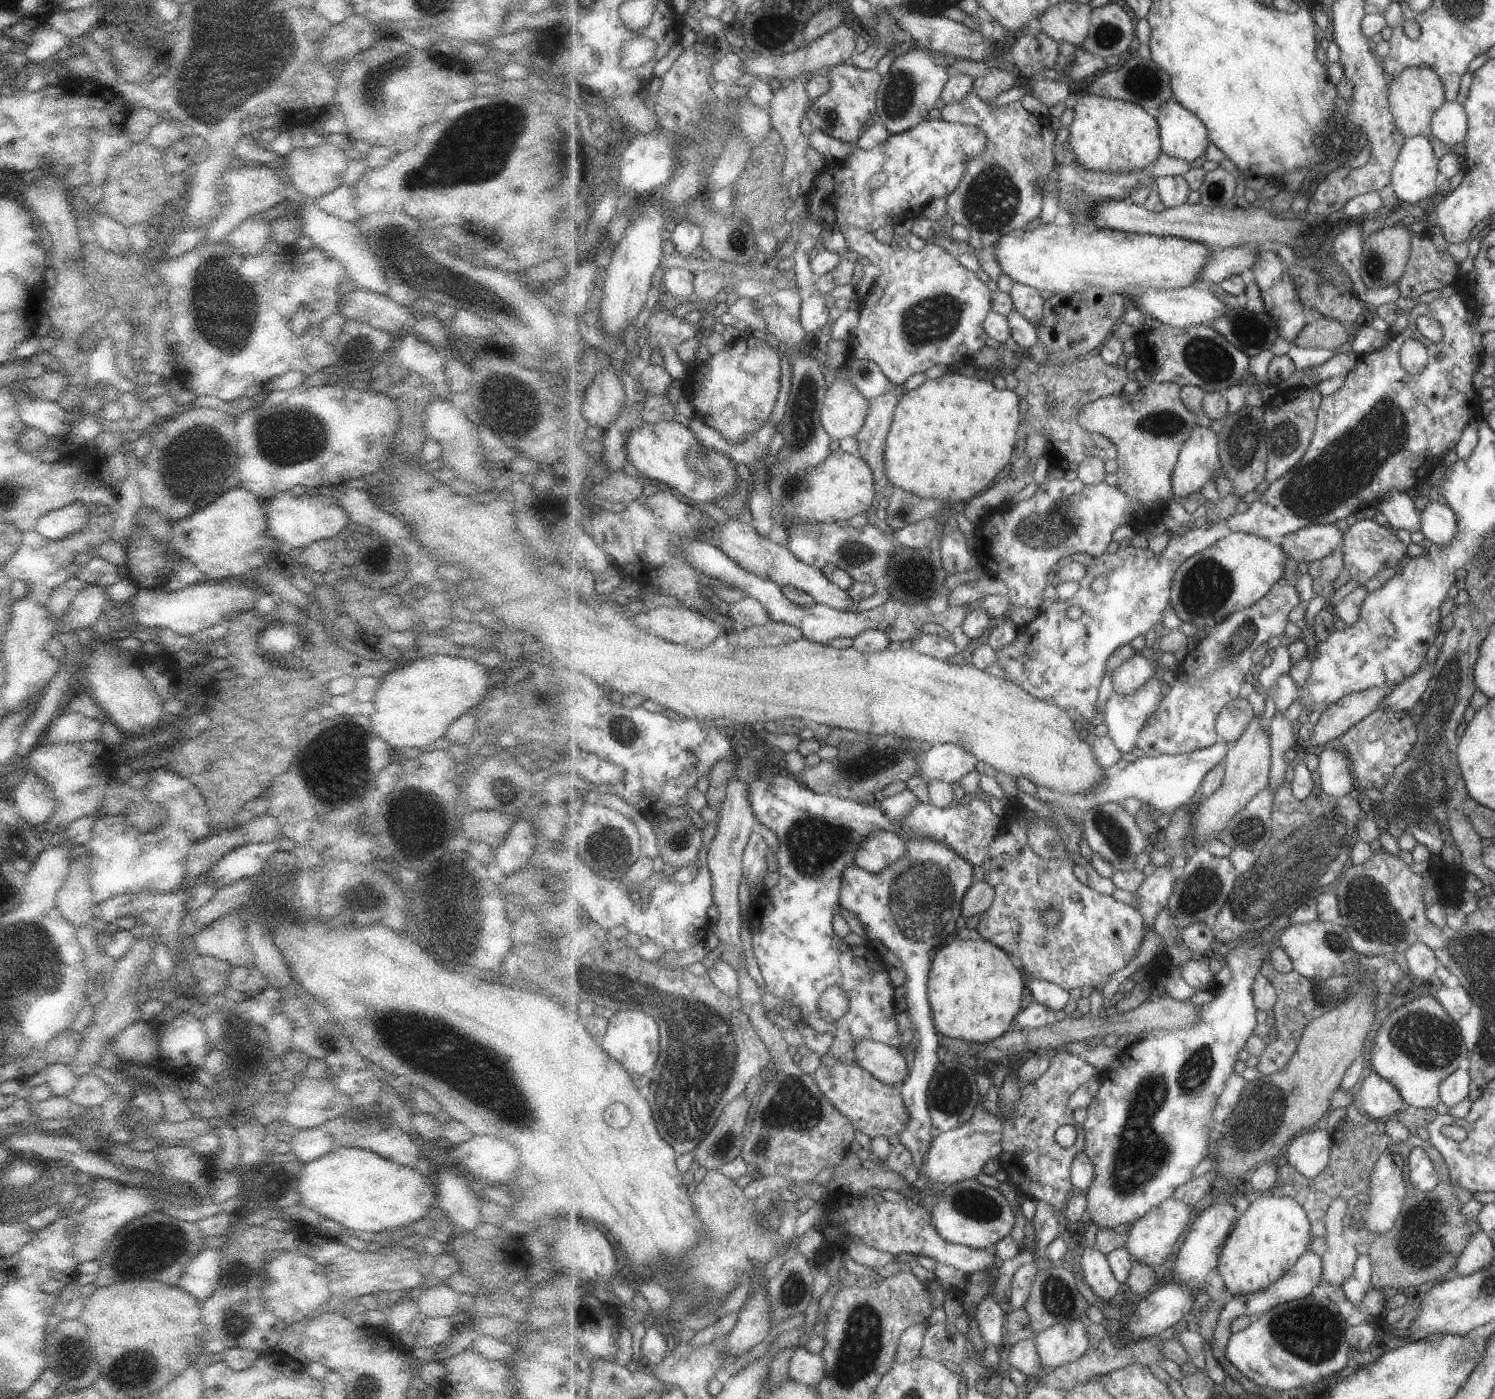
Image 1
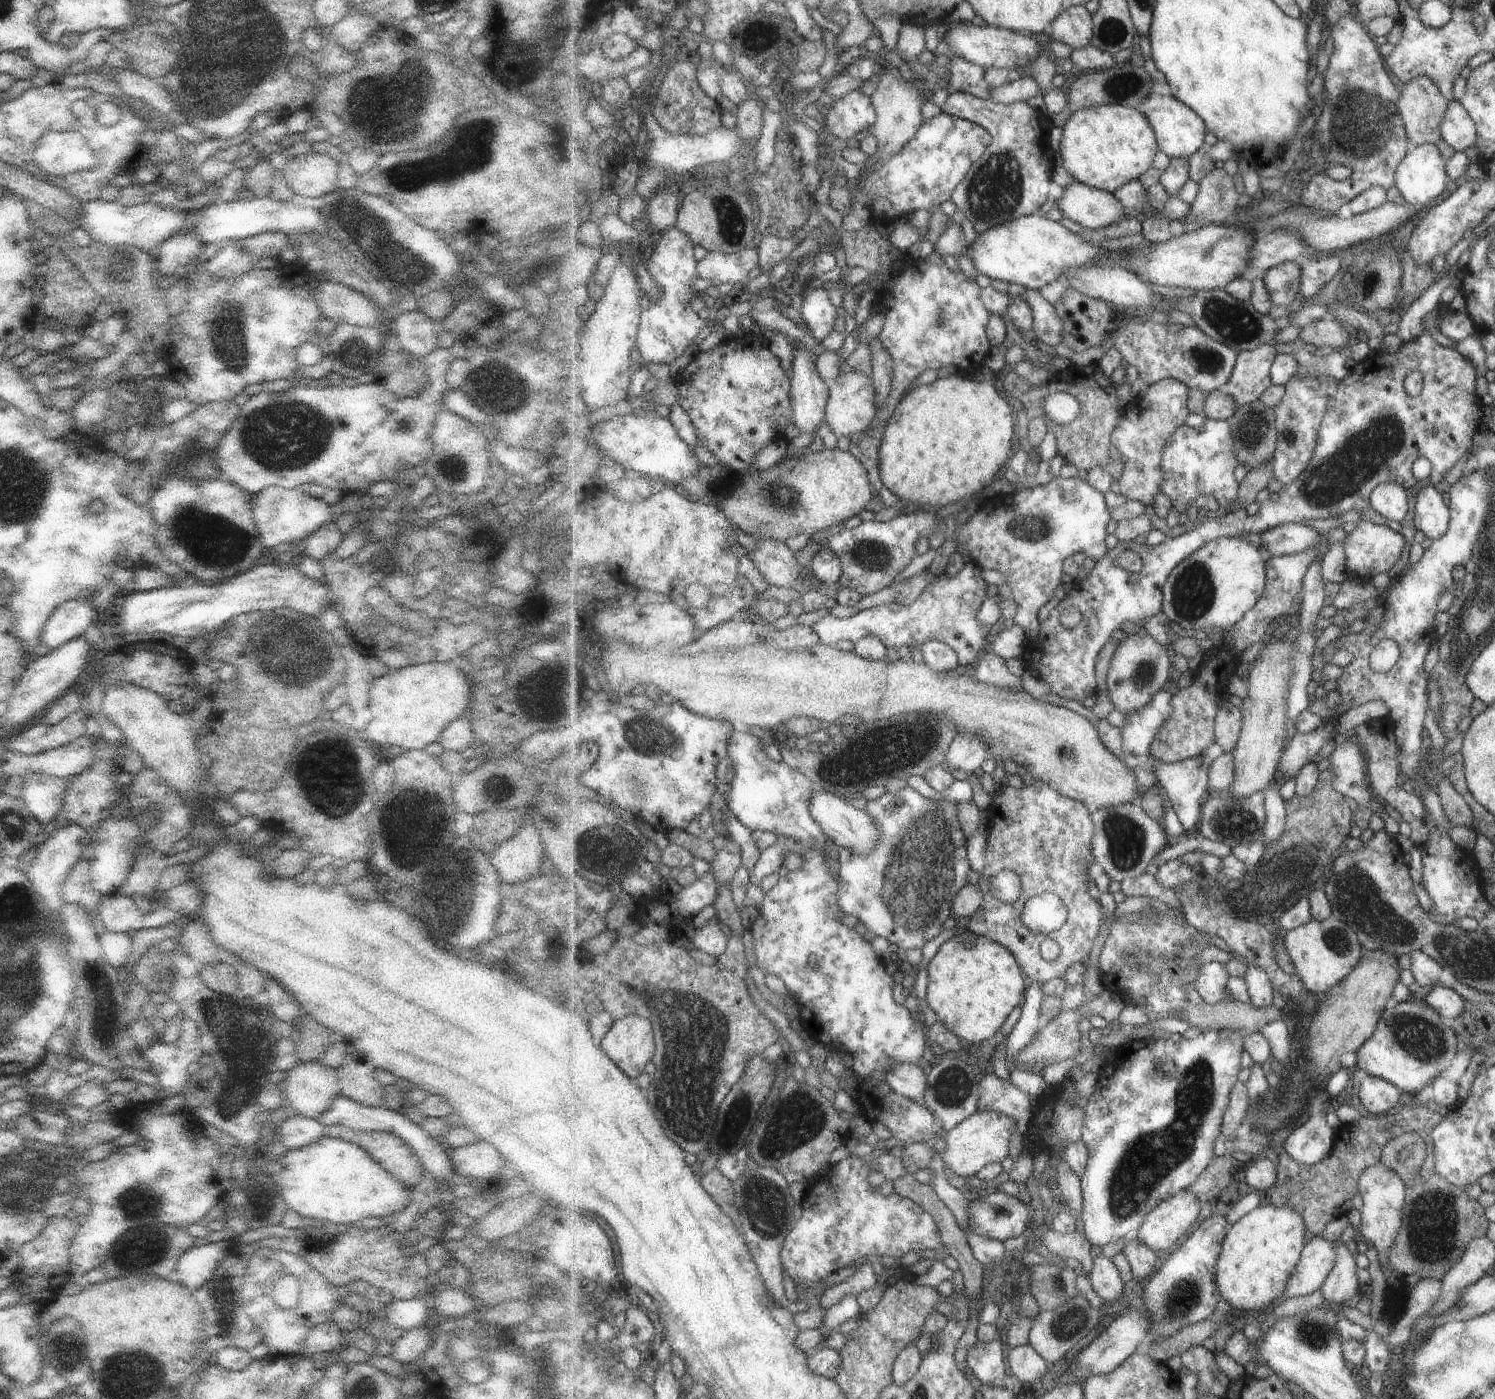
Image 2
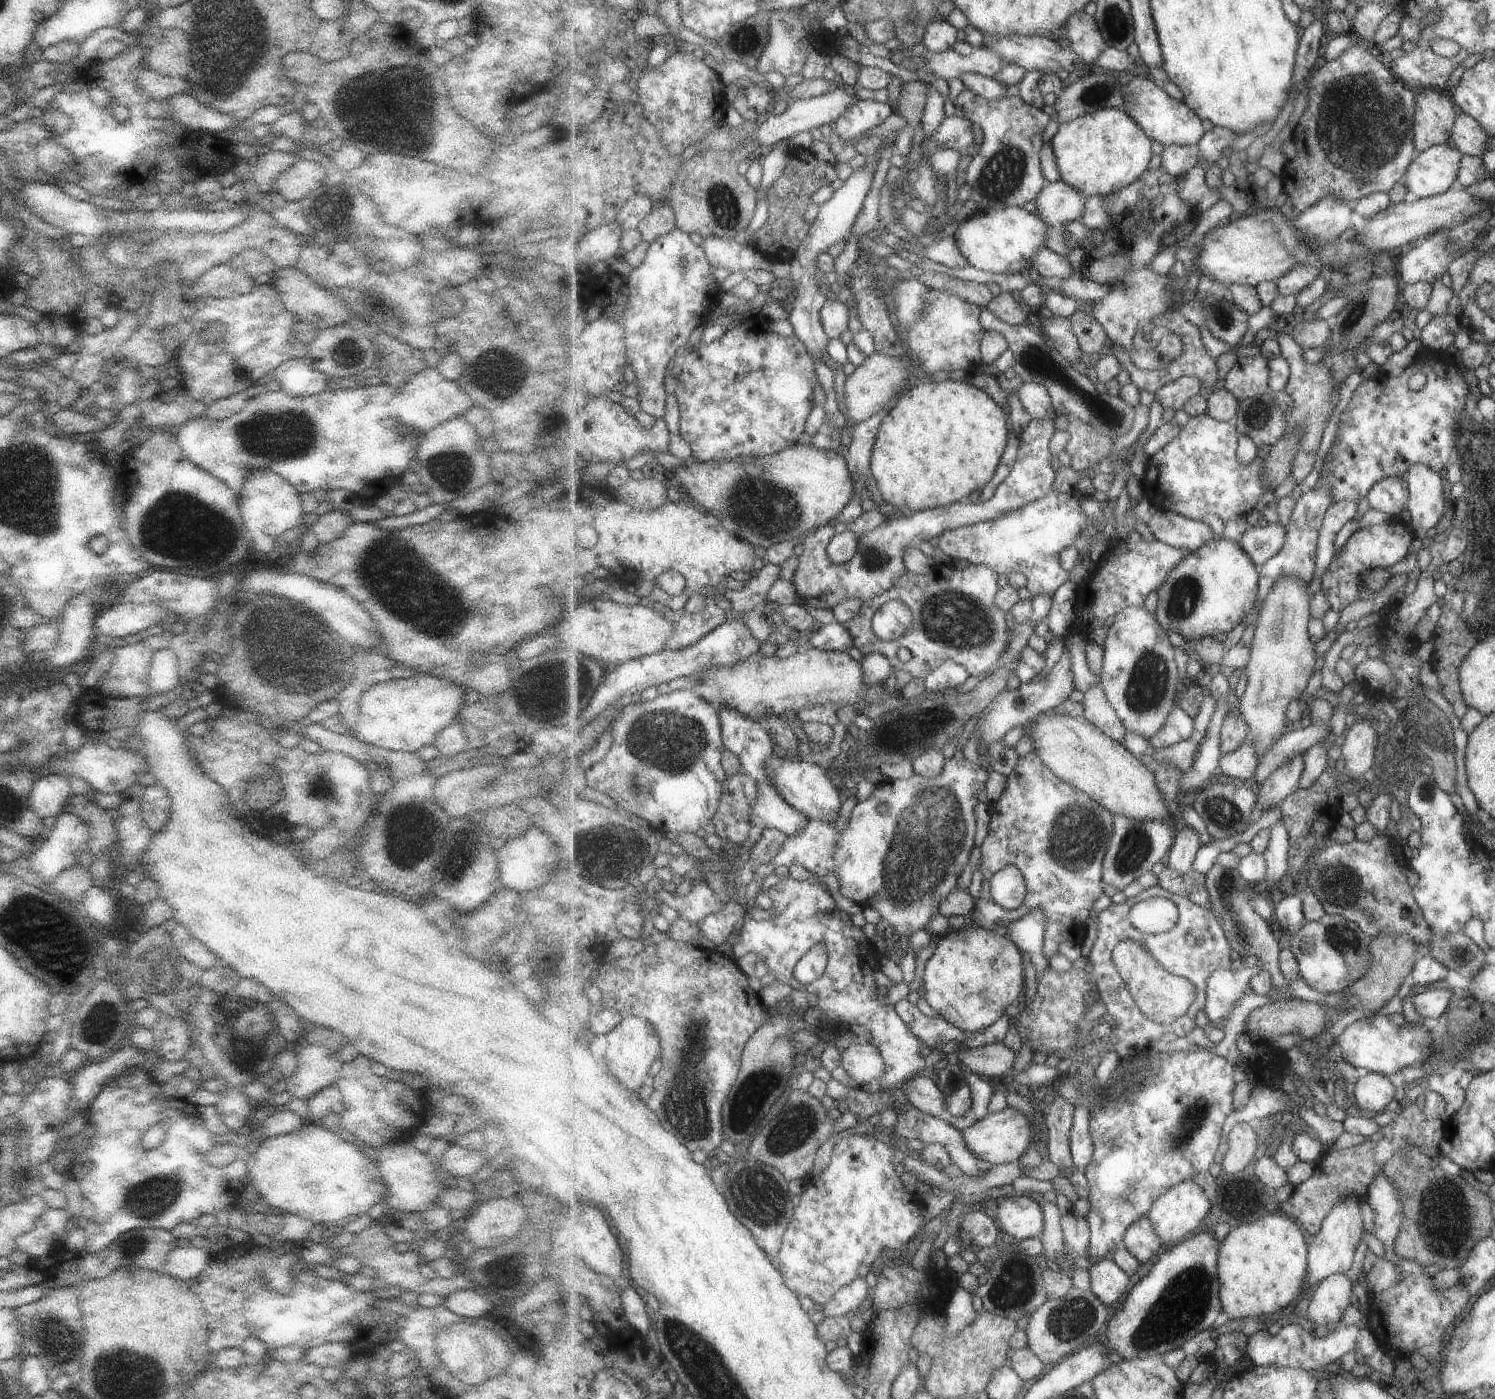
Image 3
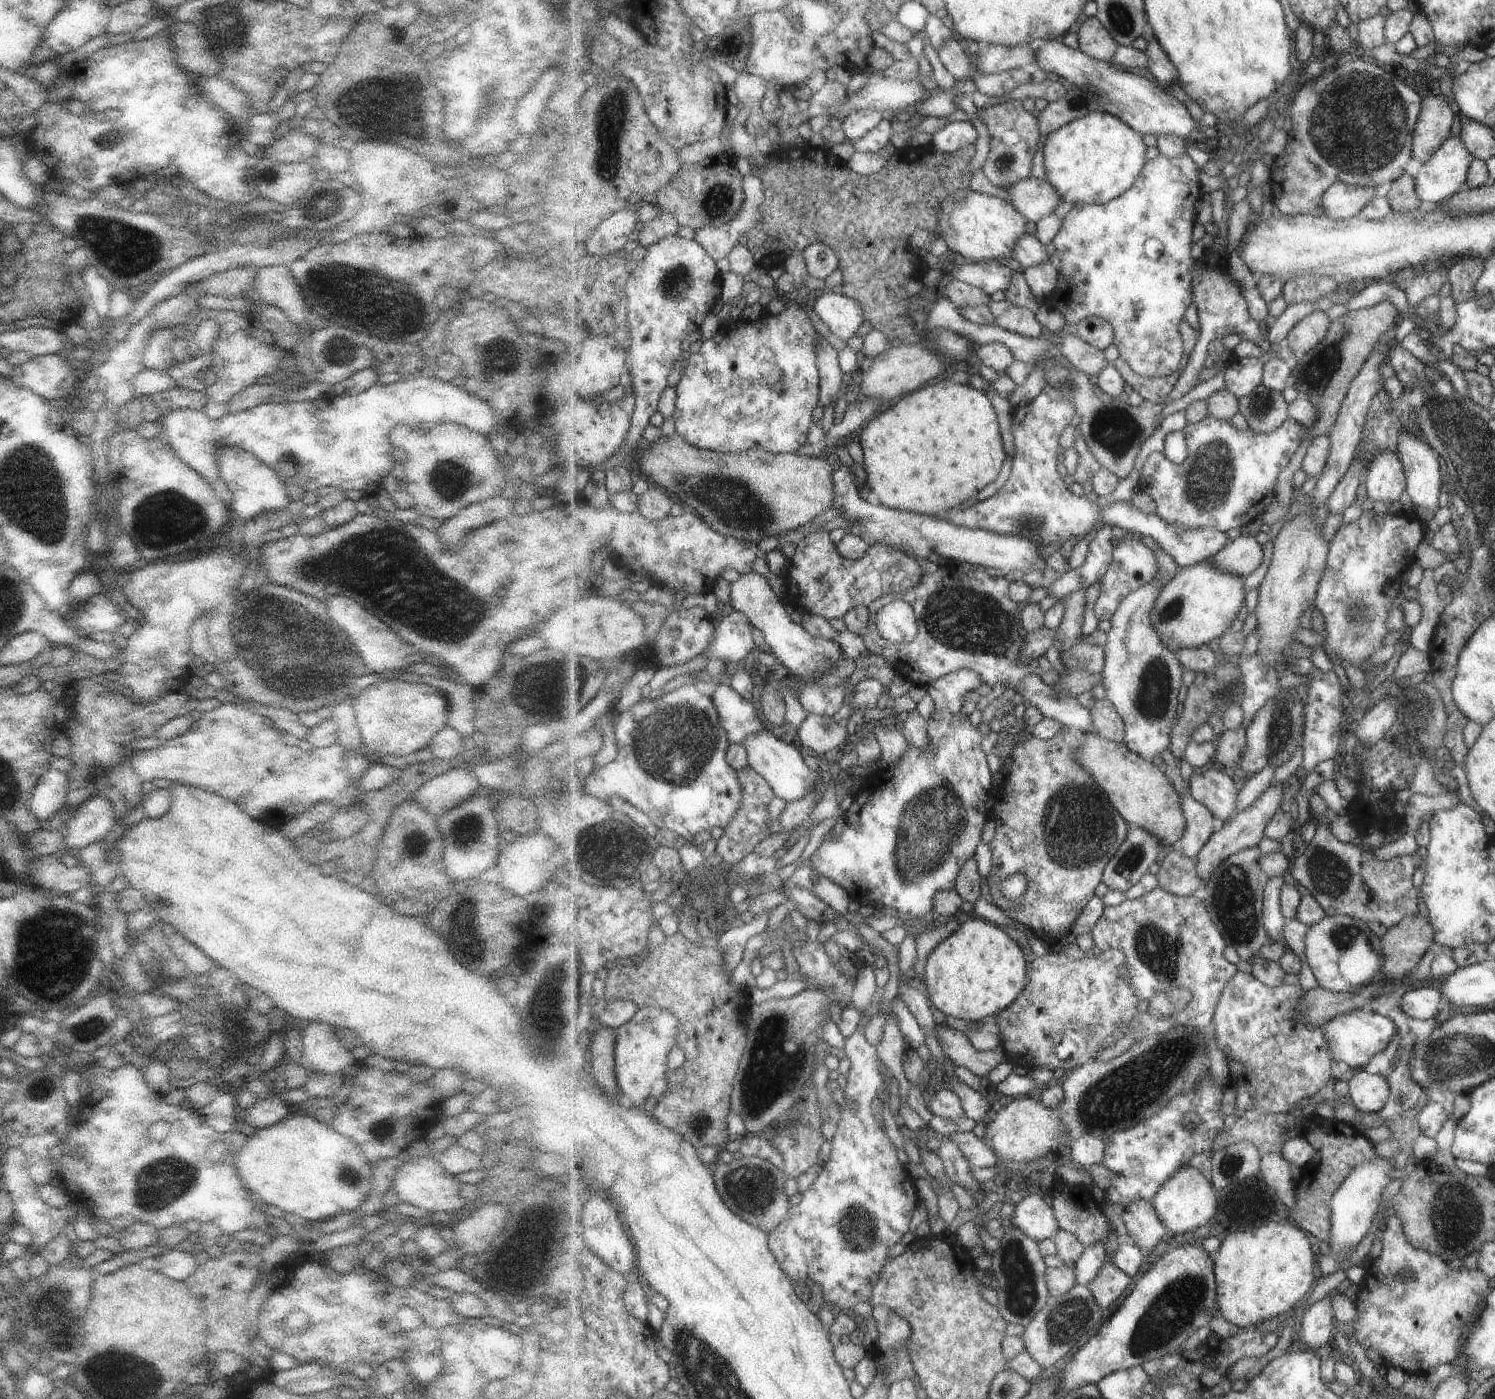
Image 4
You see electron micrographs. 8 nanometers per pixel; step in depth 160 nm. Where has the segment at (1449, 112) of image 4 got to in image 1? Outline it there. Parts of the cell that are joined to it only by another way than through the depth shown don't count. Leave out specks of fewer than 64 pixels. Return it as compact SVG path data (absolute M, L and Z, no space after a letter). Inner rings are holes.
M1417 65L1406 68L1400 75L1391 78L1390 109L1396 125L1406 137L1423 135L1428 137L1434 114L1447 102L1444 82L1431 66Z

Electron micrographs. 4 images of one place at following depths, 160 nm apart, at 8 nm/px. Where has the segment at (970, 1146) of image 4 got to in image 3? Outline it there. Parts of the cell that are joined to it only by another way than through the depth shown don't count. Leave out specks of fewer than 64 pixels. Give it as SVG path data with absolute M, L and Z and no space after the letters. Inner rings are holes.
M898 1086L891 1094L897 1101L896 1104L894 1105L893 1103L891 1107L897 1114L897 1122L891 1130L898 1139L907 1140L917 1138L917 1140L927 1144L939 1143L945 1145L945 1148L947 1148L949 1154L952 1156L952 1162L956 1164L963 1173L970 1177L983 1176L983 1174L987 1174L987 1172L994 1167L994 1164L991 1164L991 1162L981 1160L977 1155L973 1154L973 1151L967 1146L962 1131L955 1128L952 1124L949 1124L947 1117L936 1117L919 1110L906 1097L903 1086Z

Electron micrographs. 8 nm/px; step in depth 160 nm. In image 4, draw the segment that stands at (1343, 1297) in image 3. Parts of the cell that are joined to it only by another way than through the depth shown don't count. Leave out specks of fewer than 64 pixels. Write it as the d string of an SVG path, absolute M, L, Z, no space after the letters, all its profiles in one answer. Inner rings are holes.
M1325 1296L1308 1308L1301 1319L1301 1328L1295 1337L1296 1344L1305 1349L1316 1349L1329 1344L1336 1332L1335 1314L1331 1298Z

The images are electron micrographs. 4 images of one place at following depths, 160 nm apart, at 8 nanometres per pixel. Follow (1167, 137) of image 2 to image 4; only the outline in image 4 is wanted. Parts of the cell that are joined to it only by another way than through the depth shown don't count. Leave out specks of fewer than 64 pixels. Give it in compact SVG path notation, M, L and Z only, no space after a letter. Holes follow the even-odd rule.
M1051 39L1038 50L1037 66L1043 71L1054 72L1061 78L1065 78L1073 83L1075 87L1091 87L1099 95L1099 108L1100 112L1107 112L1124 120L1131 128L1134 128L1141 134L1153 134L1155 137L1159 135L1179 135L1184 139L1195 130L1198 122L1191 116L1189 107L1181 104L1177 98L1169 94L1156 80L1151 82L1147 78L1132 74L1123 70L1123 67L1115 66L1112 61L1102 61L1088 54L1085 54L1080 48L1073 49L1061 43L1061 40Z

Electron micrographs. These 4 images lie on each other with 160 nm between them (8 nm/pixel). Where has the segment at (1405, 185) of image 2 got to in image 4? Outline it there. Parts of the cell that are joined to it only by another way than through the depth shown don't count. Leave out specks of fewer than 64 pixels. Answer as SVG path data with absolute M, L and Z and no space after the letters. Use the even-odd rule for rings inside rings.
M1459 133L1445 141L1416 174L1416 189L1420 199L1443 204L1463 190L1473 159Z

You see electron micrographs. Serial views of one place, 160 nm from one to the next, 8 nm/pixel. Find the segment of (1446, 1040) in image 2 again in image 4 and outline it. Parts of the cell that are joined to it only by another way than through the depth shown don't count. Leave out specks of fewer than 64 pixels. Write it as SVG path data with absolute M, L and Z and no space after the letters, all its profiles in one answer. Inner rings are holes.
M1370 1008L1357 1009L1332 1018L1324 1027L1324 1033L1330 1046L1332 1058L1345 1062L1355 1070L1363 1068L1376 1054L1385 1050L1395 1034L1399 1033L1396 1022L1391 1018Z

